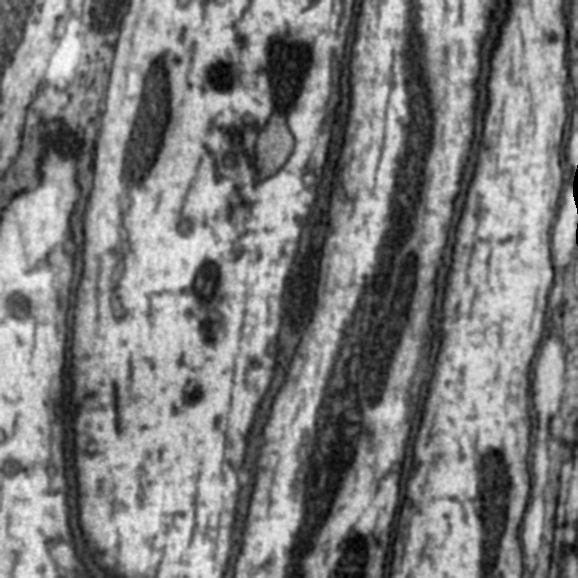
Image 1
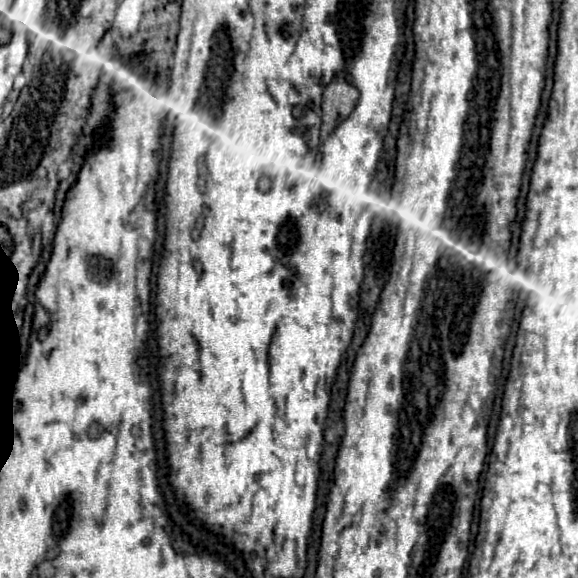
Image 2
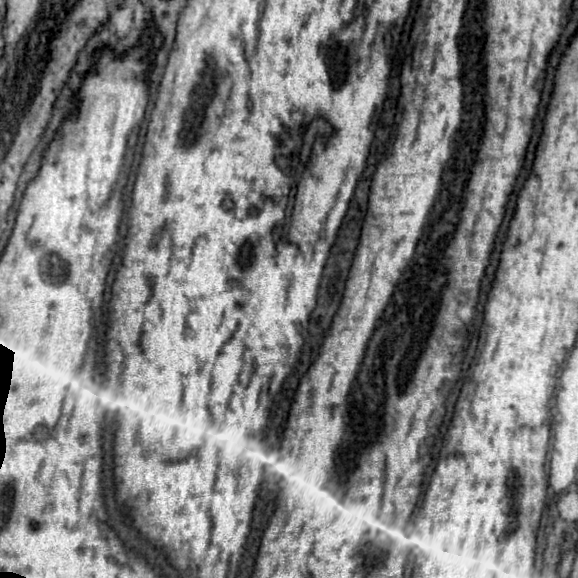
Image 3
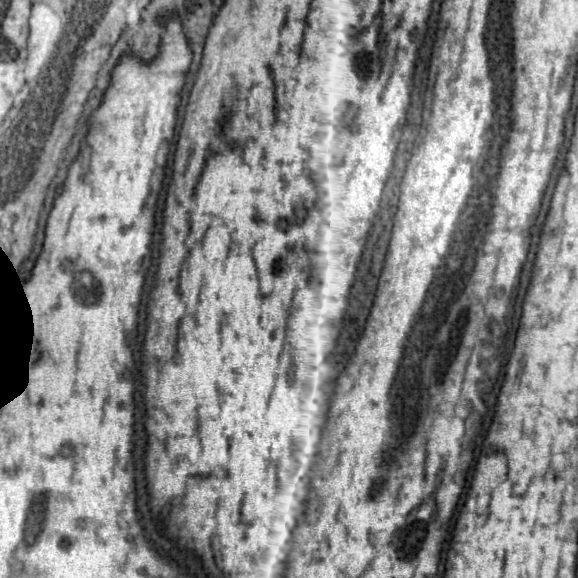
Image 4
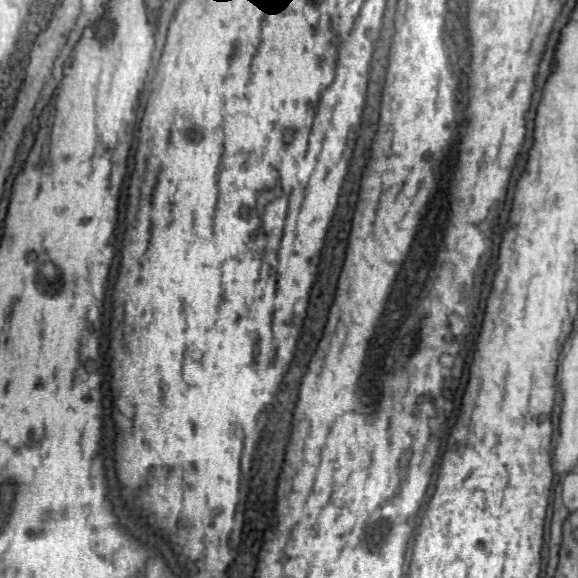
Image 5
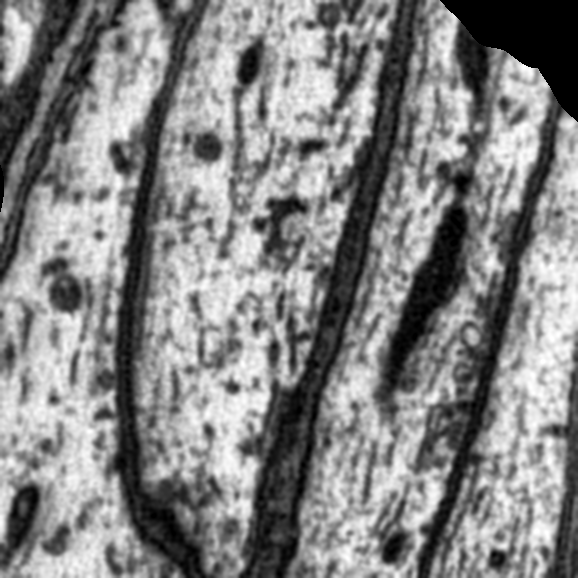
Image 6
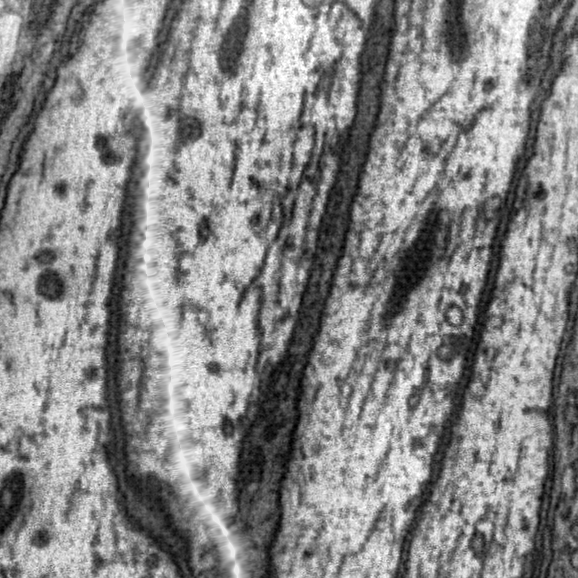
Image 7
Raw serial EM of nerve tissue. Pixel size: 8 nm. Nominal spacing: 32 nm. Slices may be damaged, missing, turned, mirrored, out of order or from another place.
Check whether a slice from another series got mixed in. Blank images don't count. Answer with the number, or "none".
none

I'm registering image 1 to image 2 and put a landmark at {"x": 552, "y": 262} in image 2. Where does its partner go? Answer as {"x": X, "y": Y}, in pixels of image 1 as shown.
{"x": 480, "y": 315}

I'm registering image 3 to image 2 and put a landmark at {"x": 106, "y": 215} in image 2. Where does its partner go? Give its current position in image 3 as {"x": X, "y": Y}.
{"x": 67, "y": 216}

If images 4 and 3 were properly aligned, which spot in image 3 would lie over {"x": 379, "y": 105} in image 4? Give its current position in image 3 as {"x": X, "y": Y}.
{"x": 351, "y": 105}

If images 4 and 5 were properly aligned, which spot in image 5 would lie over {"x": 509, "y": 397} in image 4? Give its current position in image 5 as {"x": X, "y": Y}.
{"x": 472, "y": 393}

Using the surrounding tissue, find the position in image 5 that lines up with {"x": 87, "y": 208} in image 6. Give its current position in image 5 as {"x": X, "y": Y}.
{"x": 71, "y": 194}

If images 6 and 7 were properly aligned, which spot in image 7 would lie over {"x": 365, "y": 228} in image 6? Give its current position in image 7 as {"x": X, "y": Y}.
{"x": 347, "y": 208}

